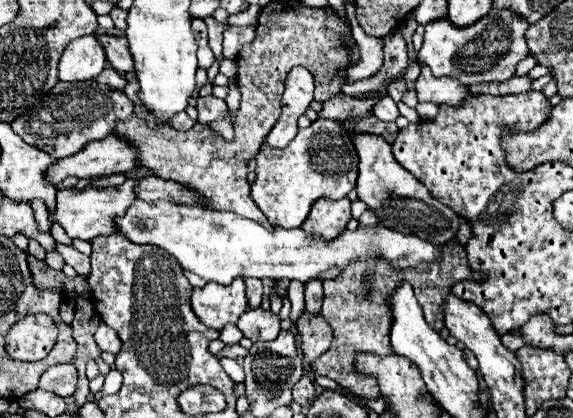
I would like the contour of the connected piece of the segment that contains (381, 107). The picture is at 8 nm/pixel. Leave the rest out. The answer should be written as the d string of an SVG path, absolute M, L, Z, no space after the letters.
M388 94L382 96L382 98L376 102L376 106L374 106L374 114L376 114L376 118L382 120L382 122L394 122L394 120L400 116L396 102L394 102Z

